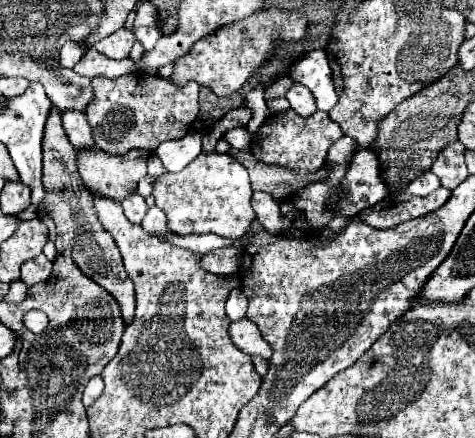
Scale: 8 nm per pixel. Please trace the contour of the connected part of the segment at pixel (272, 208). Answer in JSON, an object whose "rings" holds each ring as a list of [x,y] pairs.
{"rings":[[[265,191],[253,193],[253,209],[257,213],[257,219],[269,233],[285,233],[293,227],[293,223],[281,215],[279,203]]]}

